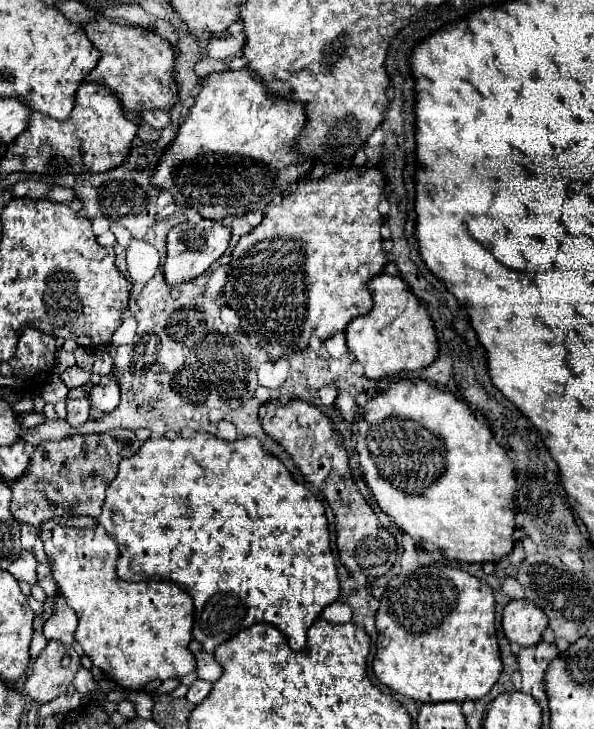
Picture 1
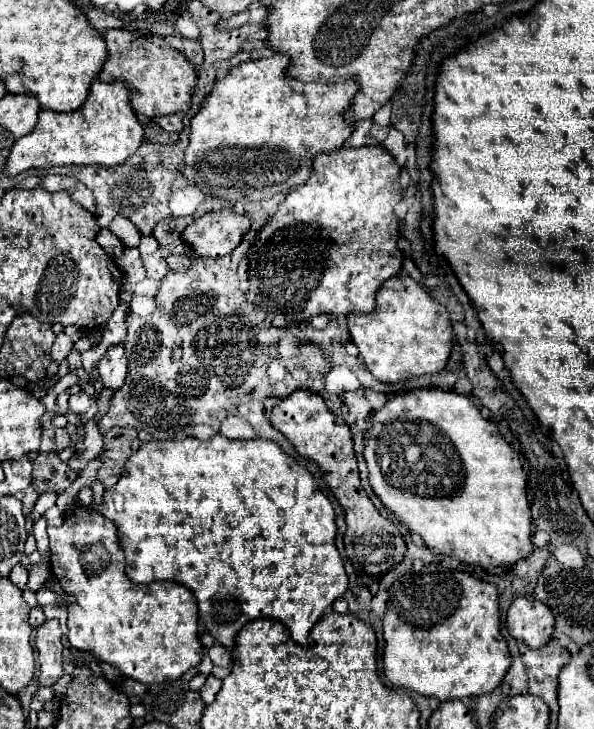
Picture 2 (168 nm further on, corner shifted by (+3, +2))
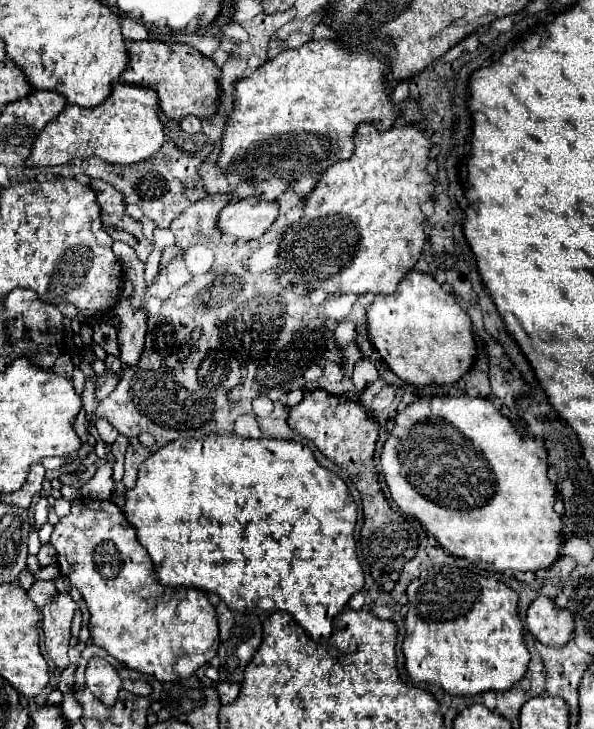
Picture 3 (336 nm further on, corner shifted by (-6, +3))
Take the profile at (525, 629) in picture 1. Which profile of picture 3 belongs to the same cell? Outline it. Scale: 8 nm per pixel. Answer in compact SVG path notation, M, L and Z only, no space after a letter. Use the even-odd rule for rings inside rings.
M537 596L527 610L527 628L529 632L545 646L565 646L571 640L575 628L573 616L569 610L559 608L551 598Z

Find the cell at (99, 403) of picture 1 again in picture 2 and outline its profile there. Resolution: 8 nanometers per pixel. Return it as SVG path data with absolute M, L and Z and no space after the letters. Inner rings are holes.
M114 345L106 351L106 355L98 361L98 375L104 381L106 387L112 387L112 391L116 391L118 387L124 385L124 375L126 375L126 353L124 353L124 345Z

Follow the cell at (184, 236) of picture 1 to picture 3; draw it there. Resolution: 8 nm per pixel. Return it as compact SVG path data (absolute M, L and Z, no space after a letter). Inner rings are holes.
M257 196L229 202L217 220L217 230L233 240L247 242L259 238L277 218L279 206L275 202L263 202Z

